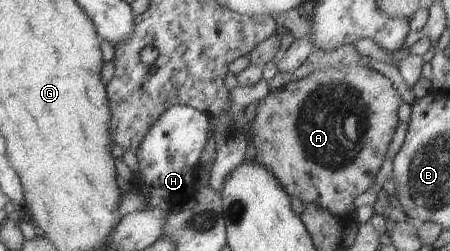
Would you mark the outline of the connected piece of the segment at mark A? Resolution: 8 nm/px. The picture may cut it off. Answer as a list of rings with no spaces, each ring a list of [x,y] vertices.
[[[365,65],[330,66],[330,68],[322,69],[320,72],[314,72],[314,74],[310,74],[306,78],[302,78],[302,80],[291,80],[276,92],[270,91],[266,98],[256,101],[256,117],[252,123],[254,136],[251,138],[254,140],[254,146],[256,146],[255,160],[258,160],[262,166],[271,169],[272,174],[286,188],[286,192],[290,194],[291,198],[300,198],[304,205],[318,204],[320,208],[326,208],[330,214],[340,216],[344,221],[347,221],[349,216],[355,212],[354,198],[369,190],[374,184],[376,174],[378,174],[380,167],[384,163],[386,152],[388,152],[390,142],[392,142],[392,136],[394,136],[394,132],[398,127],[398,108],[400,108],[401,104],[402,98],[395,84],[386,75],[380,74]]]

